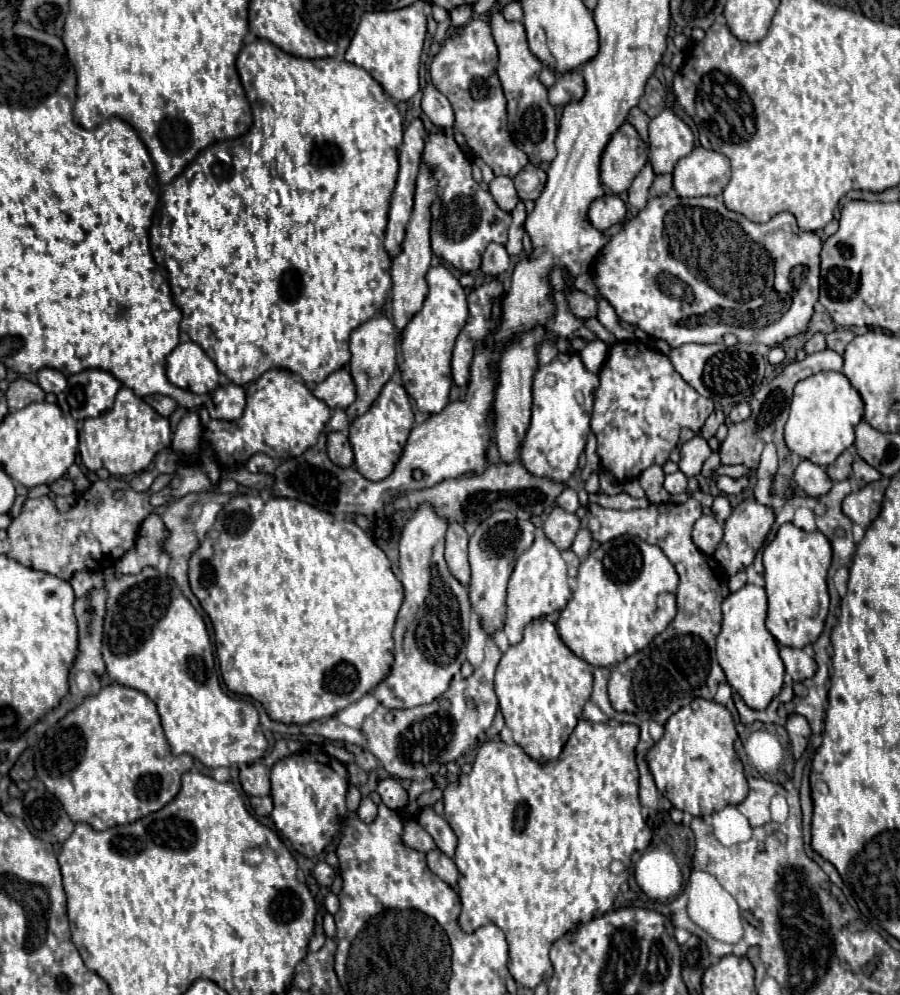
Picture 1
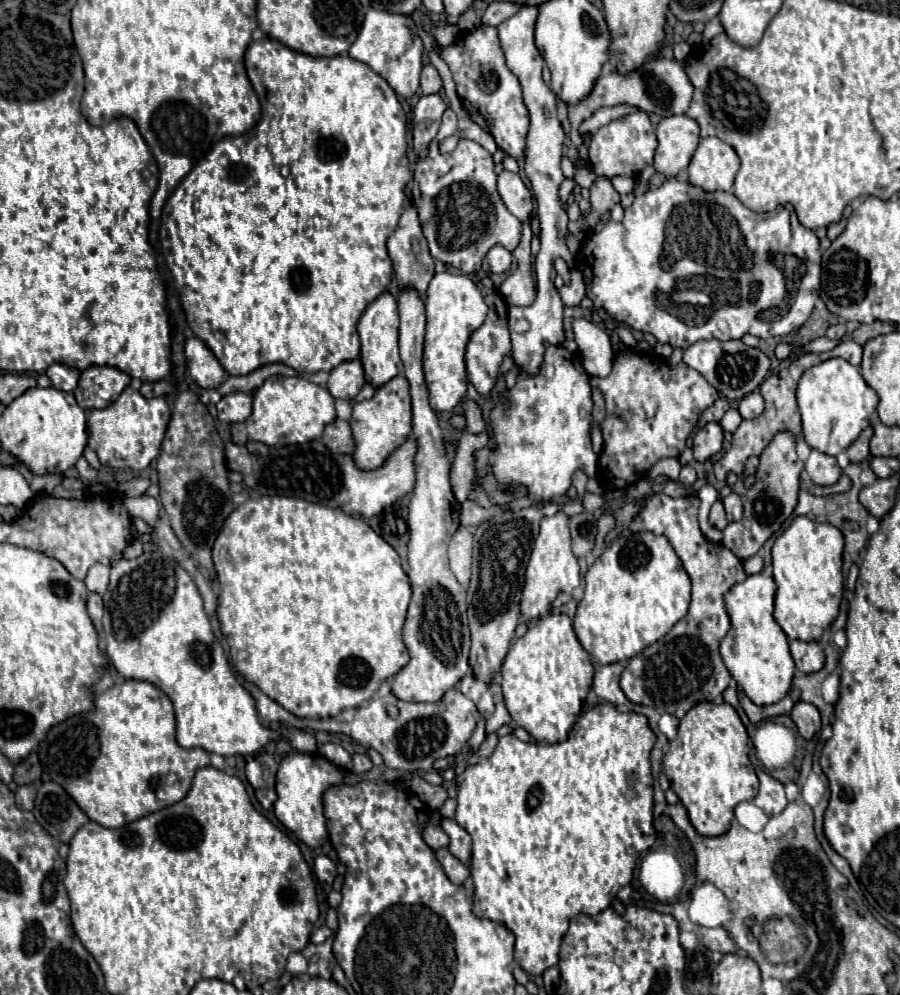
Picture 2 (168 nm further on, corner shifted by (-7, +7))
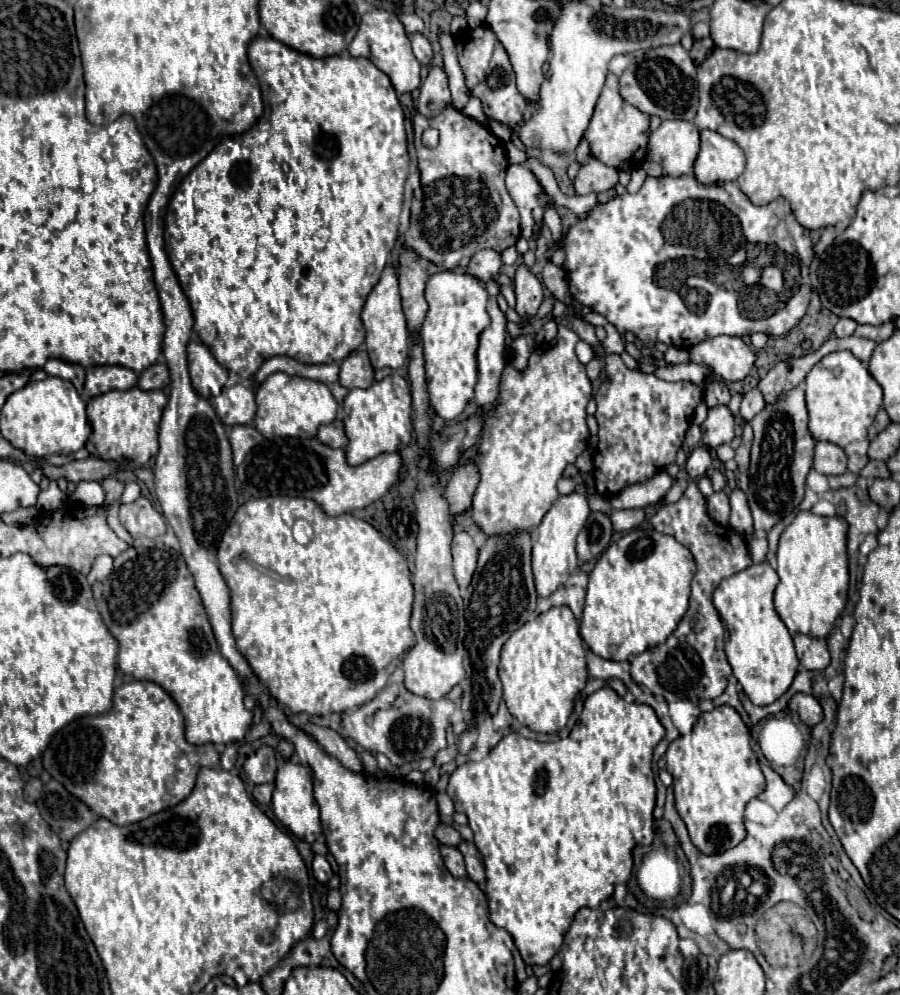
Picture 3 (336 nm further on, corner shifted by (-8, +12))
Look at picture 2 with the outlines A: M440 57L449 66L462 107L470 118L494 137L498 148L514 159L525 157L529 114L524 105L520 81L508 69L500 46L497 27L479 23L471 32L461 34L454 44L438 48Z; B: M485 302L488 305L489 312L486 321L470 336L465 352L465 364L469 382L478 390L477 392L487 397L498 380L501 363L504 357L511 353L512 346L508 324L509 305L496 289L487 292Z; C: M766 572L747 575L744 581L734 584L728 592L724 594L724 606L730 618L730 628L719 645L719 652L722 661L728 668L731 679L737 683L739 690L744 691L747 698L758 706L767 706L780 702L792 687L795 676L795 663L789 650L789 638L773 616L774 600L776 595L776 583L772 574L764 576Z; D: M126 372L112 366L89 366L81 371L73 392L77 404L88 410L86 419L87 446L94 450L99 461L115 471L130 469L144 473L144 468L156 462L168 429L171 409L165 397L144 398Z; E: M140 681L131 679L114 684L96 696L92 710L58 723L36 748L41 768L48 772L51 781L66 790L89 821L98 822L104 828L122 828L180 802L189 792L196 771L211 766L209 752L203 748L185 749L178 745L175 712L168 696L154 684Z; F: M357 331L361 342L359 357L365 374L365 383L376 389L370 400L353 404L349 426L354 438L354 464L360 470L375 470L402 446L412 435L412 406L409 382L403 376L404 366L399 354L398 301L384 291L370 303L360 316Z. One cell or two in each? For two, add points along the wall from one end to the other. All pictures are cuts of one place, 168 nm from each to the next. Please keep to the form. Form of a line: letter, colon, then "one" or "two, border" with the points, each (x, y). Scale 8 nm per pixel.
A: one
B: one
C: one
D: two, border (132, 384), (129, 384), (108, 405), (88, 411)
E: one
F: two, border (401, 374), (394, 375), (374, 388)

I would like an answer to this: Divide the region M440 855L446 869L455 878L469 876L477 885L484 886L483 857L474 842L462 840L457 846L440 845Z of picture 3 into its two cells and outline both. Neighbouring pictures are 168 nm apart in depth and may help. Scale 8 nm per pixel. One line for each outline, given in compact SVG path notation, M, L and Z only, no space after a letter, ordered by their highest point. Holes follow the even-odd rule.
M462 840L456 847L464 857L464 863L466 865L467 876L469 876L469 879L483 887L486 882L483 857L477 850L475 843L469 843L469 841Z
M440 845L440 855L446 869L453 877L462 878L467 876L464 857L456 846Z

